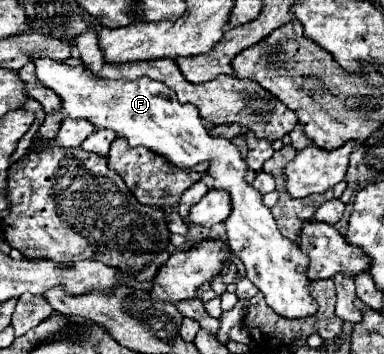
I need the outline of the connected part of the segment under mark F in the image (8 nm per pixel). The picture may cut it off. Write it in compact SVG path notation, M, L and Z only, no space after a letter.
M32 58L32 62L36 66L36 78L40 80L40 84L44 84L46 88L54 90L60 96L62 110L68 118L84 118L84 120L92 122L96 128L114 130L118 136L124 136L130 146L146 146L152 152L164 156L170 164L174 164L178 168L192 168L192 164L210 162L210 168L206 174L210 174L214 178L214 188L226 190L232 196L232 214L226 220L226 234L228 234L230 250L246 266L246 278L264 294L266 304L276 314L280 314L284 318L306 318L318 310L318 304L310 296L310 288L308 288L310 286L310 280L306 276L308 262L310 262L308 256L300 250L300 246L296 242L292 242L280 234L272 212L262 204L262 194L256 192L256 188L252 188L246 182L246 178L244 178L246 176L246 162L244 162L242 154L238 152L238 148L230 140L210 136L202 124L202 118L198 116L198 110L192 104L178 104L176 94L168 86L164 86L156 80L148 80L148 78L102 80L102 78L86 74L84 66L68 66L64 62L50 60L50 58Z

